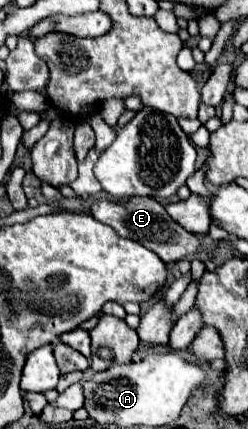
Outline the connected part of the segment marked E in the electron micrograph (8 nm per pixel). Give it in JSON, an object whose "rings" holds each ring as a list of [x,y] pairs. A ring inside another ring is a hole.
{"rings":[[[137,196],[137,198],[129,198],[127,202],[113,202],[113,200],[101,198],[101,200],[95,200],[91,204],[91,216],[97,218],[99,222],[105,222],[111,228],[115,228],[119,232],[119,236],[137,240],[145,248],[153,250],[165,264],[167,262],[177,262],[177,260],[185,258],[187,254],[193,254],[197,250],[197,246],[199,246],[197,236],[187,232],[185,228],[181,228],[165,212],[165,208],[157,200],[153,200],[153,198]]]}

